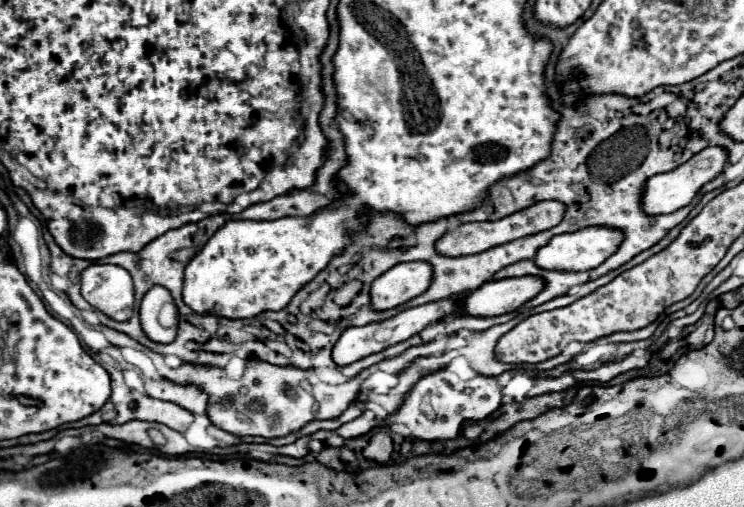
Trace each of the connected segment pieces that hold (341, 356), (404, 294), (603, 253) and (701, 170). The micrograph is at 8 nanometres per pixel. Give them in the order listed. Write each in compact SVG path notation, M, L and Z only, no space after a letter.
M462 292L462 294L454 294L454 296L448 296L446 300L436 300L436 302L428 302L428 304L422 304L422 306L416 306L416 308L408 308L408 310L402 310L398 312L396 316L384 320L384 322L374 322L374 324L366 324L366 326L360 326L360 328L346 328L340 336L340 340L336 342L334 350L332 350L332 358L338 366L348 366L364 356L370 356L370 354L376 354L376 352L382 352L384 348L388 346L394 346L398 342L404 342L408 340L410 336L418 334L420 330L424 330L426 326L430 324L436 324L444 318L450 318L458 312L458 304L460 300L464 300L468 296L468 292Z
M402 262L372 282L370 296L374 310L396 308L414 296L420 296L432 284L432 266L428 262Z
M606 226L582 228L578 232L554 236L546 246L538 250L534 262L544 270L590 270L602 264L606 258L610 258L618 250L618 244L622 244L622 240L624 232L618 228L606 228Z
M710 146L710 148L704 148L702 152L694 154L688 162L684 162L676 170L652 176L646 182L646 192L644 192L644 198L642 198L644 210L648 214L670 214L670 212L676 212L682 206L688 206L706 182L714 180L718 174L724 172L726 164L728 164L728 150L722 148L722 146Z

